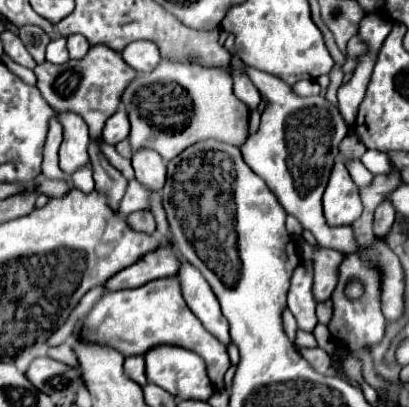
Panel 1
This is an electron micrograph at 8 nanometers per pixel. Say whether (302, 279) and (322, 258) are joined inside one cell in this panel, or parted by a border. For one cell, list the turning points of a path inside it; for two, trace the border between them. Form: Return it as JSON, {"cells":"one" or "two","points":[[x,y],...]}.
{"cells":"two","points":[[303,260],[310,260],[313,263],[314,280],[312,285],[312,293],[315,297],[315,300],[318,303]]}

